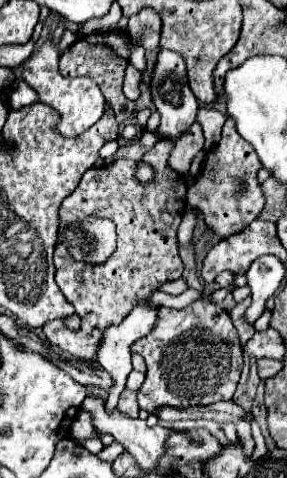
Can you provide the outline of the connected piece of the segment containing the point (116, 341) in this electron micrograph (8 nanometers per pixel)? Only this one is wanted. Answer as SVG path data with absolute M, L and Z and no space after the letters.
M138 304L134 306L134 310L124 318L122 324L118 326L112 326L104 332L104 338L102 338L102 348L98 350L98 364L112 374L114 378L114 388L108 392L108 400L106 400L106 410L108 412L114 412L116 410L116 404L118 404L118 396L120 392L124 390L124 382L128 378L128 374L132 372L132 364L130 364L130 344L142 336L146 336L146 332L150 332L156 322L158 322L158 310L160 306L150 306L150 304Z

